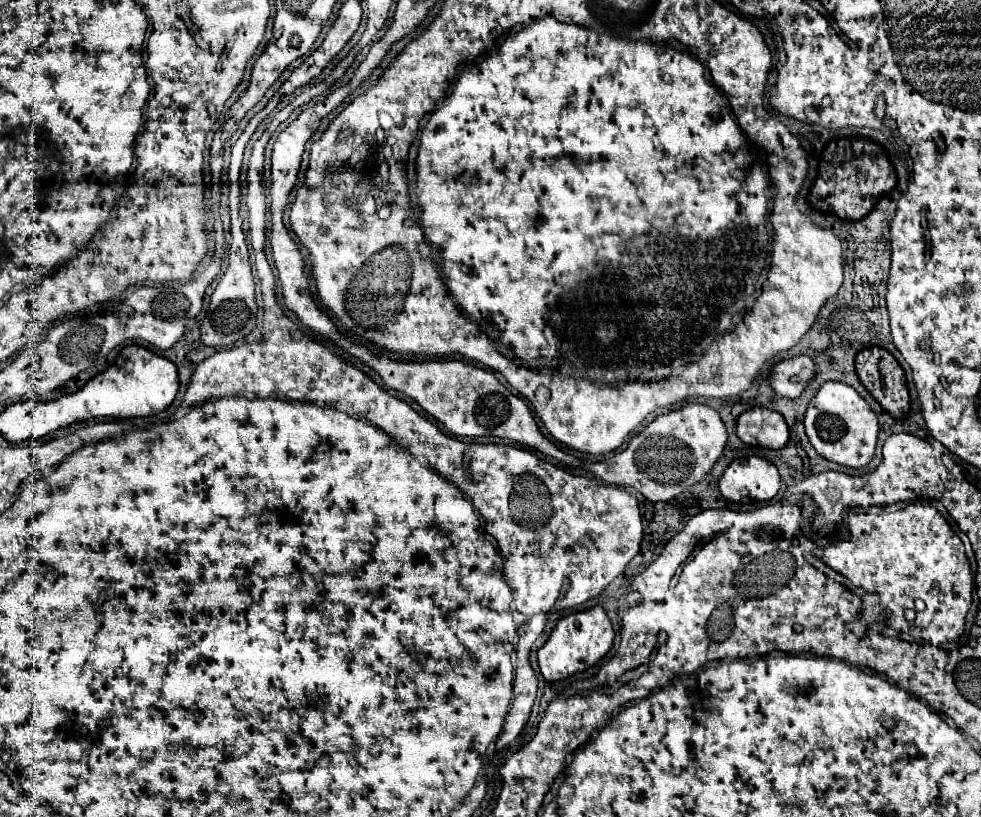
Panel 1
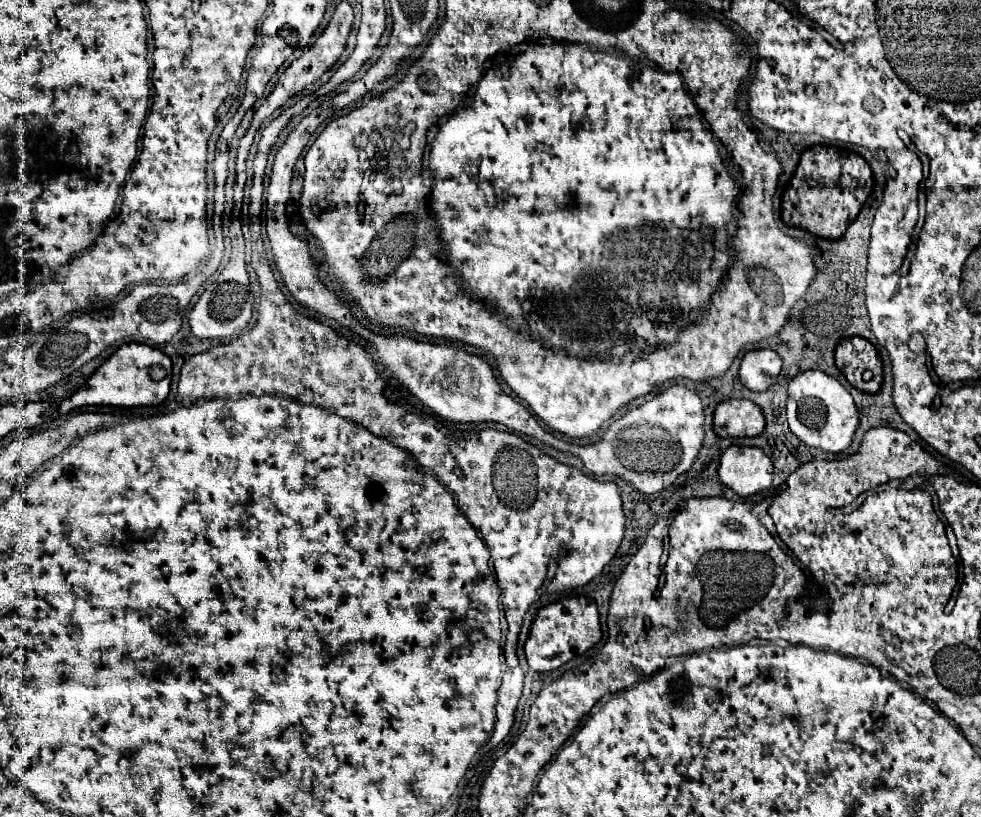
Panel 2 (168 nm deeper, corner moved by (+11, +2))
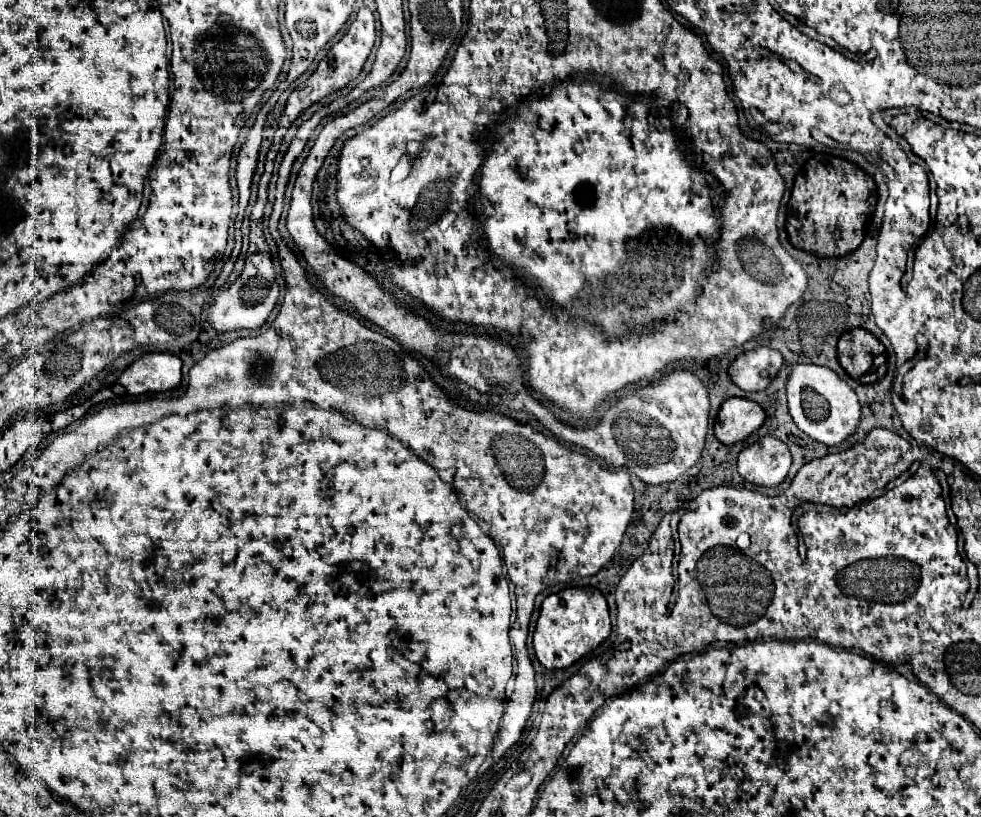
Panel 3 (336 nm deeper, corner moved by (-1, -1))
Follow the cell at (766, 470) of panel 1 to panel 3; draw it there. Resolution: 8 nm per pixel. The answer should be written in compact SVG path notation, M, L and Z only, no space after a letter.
M771 435L755 441L739 453L739 473L745 481L759 487L775 487L783 483L791 467L787 445Z

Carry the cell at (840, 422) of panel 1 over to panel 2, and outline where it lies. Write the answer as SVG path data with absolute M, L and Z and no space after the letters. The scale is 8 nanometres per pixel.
M807 370L797 374L789 382L787 422L791 432L803 444L837 454L851 446L853 436L859 428L859 412L853 402L853 396L835 378L819 370Z

